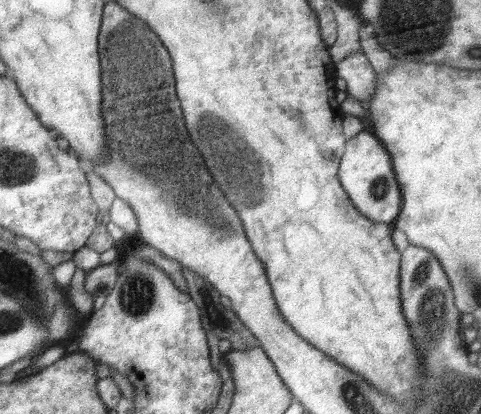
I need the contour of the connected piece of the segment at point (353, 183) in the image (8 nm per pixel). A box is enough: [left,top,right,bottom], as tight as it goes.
[337,130,403,225]

